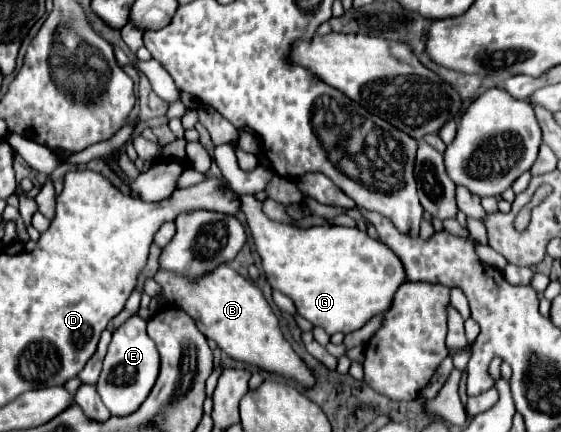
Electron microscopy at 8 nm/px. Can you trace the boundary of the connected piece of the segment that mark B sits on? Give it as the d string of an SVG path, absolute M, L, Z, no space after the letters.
M221 264L213 272L195 278L195 282L191 278L185 278L183 274L159 270L155 274L155 282L161 282L169 306L191 314L195 326L207 338L215 340L217 346L231 358L265 368L269 372L277 372L285 378L295 378L305 386L311 386L315 382L311 370L293 352L289 342L285 342L279 330L279 320L275 318L261 290L227 264Z

